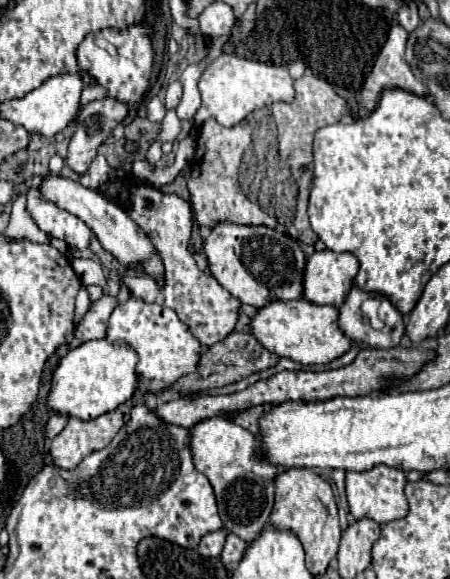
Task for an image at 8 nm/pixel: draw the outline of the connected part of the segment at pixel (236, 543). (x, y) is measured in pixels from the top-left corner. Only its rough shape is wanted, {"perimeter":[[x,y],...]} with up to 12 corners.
{"perimeter":[[228,533],[220,559],[238,563],[246,543]]}

